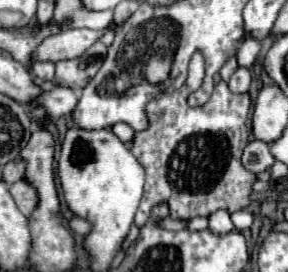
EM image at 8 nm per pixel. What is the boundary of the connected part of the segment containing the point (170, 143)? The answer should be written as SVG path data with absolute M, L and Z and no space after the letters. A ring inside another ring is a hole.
M219 81L215 85L209 101L201 107L187 105L187 87L181 87L173 93L161 93L153 101L149 101L145 109L149 117L149 129L135 133L131 147L133 155L147 171L141 211L145 209L145 213L149 213L155 203L167 201L173 219L189 221L189 217L207 217L221 207L229 209L231 213L237 209L245 209L251 203L251 183L257 179L241 165L241 153L249 143L249 129L245 123L251 108L252 100L249 93L233 93L225 81Z

